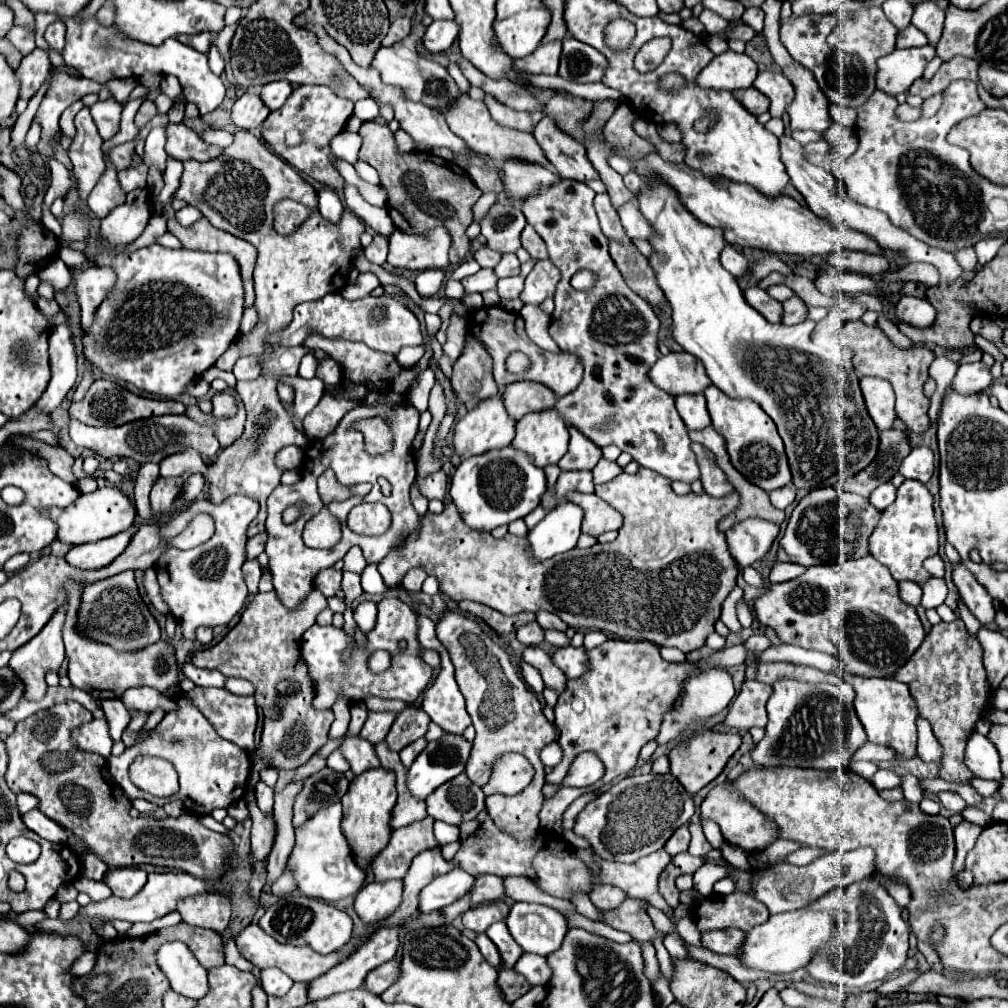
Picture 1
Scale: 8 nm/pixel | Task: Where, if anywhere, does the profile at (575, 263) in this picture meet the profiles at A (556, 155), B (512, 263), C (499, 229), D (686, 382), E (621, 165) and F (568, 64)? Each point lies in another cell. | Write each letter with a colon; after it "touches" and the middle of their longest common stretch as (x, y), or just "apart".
A: touches (574, 180)
B: apart
C: touches (524, 215)
D: touches (654, 382)
E: apart
F: apart

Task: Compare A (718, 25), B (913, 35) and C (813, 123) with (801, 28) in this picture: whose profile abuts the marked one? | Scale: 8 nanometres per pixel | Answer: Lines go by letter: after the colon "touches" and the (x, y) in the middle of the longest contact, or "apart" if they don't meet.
A: apart
B: touches (895, 38)
C: touches (815, 80)

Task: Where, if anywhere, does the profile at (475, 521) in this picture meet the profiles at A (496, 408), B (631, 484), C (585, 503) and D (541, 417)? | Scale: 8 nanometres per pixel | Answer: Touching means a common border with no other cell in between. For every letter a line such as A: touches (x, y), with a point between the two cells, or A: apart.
A: touches (486, 451)
B: touches (466, 522)
C: apart
D: touches (527, 454)

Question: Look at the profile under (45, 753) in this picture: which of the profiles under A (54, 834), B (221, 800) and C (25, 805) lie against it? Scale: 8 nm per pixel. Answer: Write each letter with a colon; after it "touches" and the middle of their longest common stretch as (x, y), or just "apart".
A: touches (49, 817)
B: touches (121, 788)
C: touches (30, 794)

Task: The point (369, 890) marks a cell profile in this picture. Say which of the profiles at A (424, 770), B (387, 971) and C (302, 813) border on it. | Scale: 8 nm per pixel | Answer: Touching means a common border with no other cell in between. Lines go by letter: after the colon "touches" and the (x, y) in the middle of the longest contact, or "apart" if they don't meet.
A: apart
B: apart
C: apart

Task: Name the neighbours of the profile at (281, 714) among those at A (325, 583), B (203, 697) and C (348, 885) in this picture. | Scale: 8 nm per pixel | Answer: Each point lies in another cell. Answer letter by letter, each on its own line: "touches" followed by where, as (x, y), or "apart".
A: touches (320, 592)
B: touches (255, 701)
C: apart

